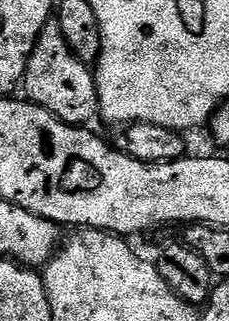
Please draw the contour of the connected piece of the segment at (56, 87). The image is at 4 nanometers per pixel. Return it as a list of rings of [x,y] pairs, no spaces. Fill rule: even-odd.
[[[56,23],[43,27],[35,43],[35,51],[31,51],[31,63],[27,63],[23,82],[24,89],[24,96],[28,100],[51,111],[51,115],[69,125],[85,127],[90,124],[89,120],[93,116],[95,118],[98,116],[97,78],[94,70],[74,55],[67,39],[63,39],[63,31]]]

